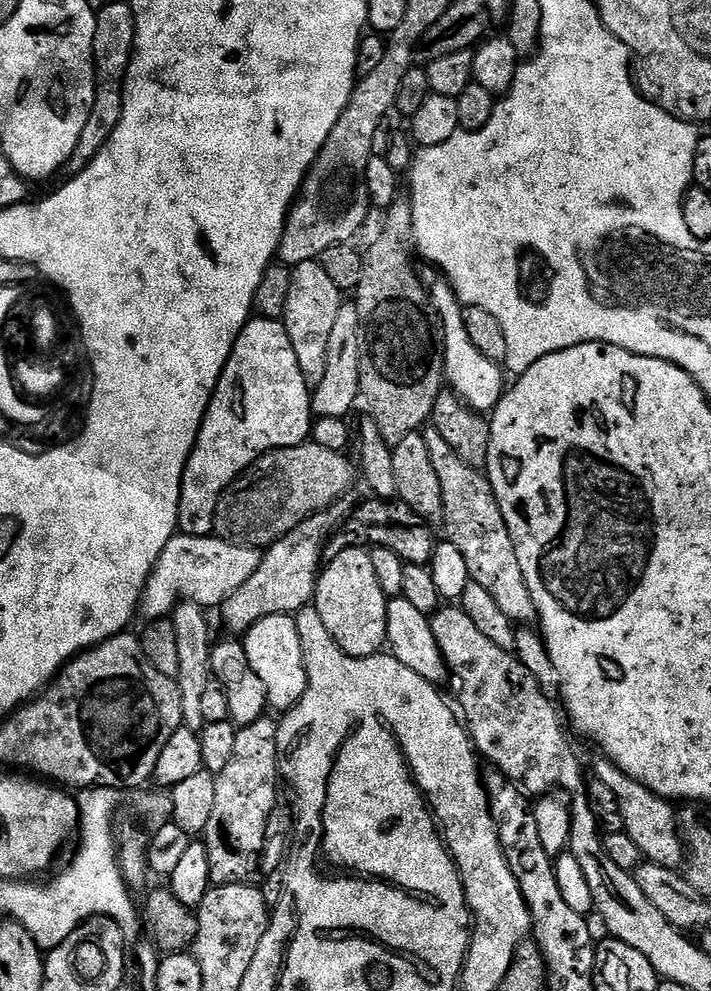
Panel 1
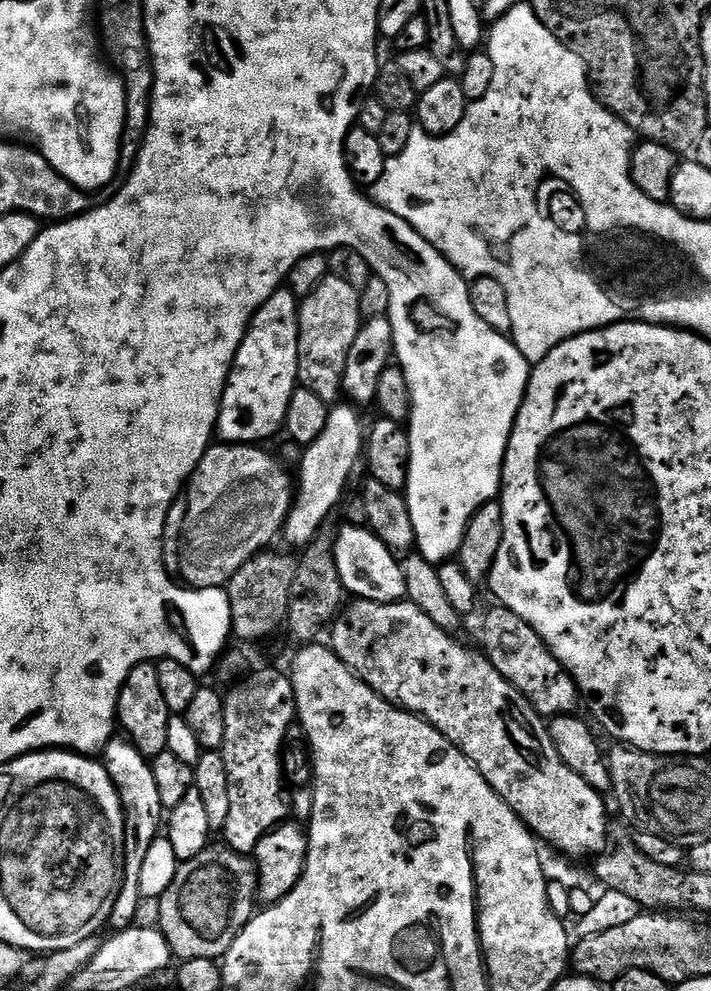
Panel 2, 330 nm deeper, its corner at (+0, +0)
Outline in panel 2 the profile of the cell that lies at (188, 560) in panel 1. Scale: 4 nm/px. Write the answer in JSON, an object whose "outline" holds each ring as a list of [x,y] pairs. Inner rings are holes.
{"outline":[[[340,402],[329,411],[326,418],[326,427],[322,429],[322,435],[314,438],[314,442],[303,449],[304,457],[300,460],[300,480],[298,476],[298,487],[294,492],[292,508],[288,511],[288,522],[282,529],[282,540],[288,544],[293,544],[296,550],[303,549],[312,543],[320,534],[320,529],[325,527],[328,515],[332,511],[341,507],[345,499],[344,487],[348,484],[348,479],[352,476],[352,471],[356,468],[356,463],[361,463],[362,453],[366,448],[366,424],[360,421],[357,409],[351,403]]]}

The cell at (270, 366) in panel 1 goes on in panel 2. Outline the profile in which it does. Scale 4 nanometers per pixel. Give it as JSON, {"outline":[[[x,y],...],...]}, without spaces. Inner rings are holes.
{"outline":[[[281,290],[268,299],[252,316],[252,325],[244,335],[242,346],[232,364],[232,373],[222,394],[220,417],[216,419],[216,432],[225,444],[259,445],[283,429],[286,406],[298,387],[298,334],[300,333],[300,305],[290,290]]]}

